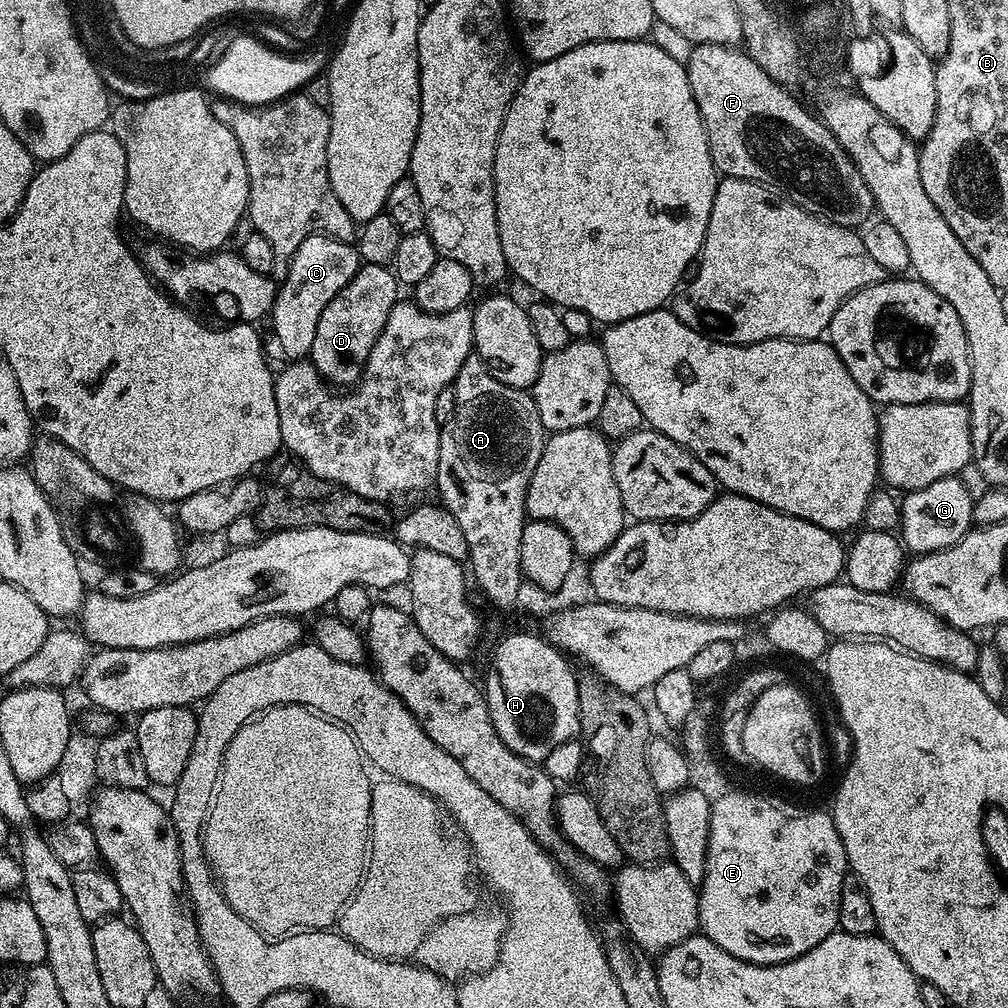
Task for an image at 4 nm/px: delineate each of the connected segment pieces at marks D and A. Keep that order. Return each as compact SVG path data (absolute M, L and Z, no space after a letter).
M361 263L350 282L323 310L315 331L310 363L329 385L355 386L360 383L370 350L374 350L382 328L386 326L386 318L390 318L390 310L398 303L396 288L396 274L389 265Z
M478 355L468 356L466 362L462 362L462 370L458 370L451 388L454 390L454 414L440 429L434 488L440 491L439 499L443 507L454 514L458 526L462 526L462 532L466 534L467 563L470 565L471 575L472 572L476 575L475 587L484 592L487 603L492 608L515 609L516 599L520 596L520 584L522 585L520 559L522 530L526 523L526 494L534 478L534 470L538 470L538 458L542 458L546 433L538 418L531 391L511 388L498 382L498 378L494 378L490 370L486 370Z

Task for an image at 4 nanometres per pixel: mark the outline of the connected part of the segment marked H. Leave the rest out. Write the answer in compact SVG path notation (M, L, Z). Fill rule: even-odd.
M531 631L510 632L509 636L504 636L497 642L496 649L492 652L488 685L483 685L482 691L488 701L494 730L498 730L498 738L502 738L502 742L506 742L506 746L510 746L514 754L533 762L543 762L550 750L554 750L562 742L577 739L581 731L577 673L567 664L569 661L565 653L549 644L543 635L533 634Z

